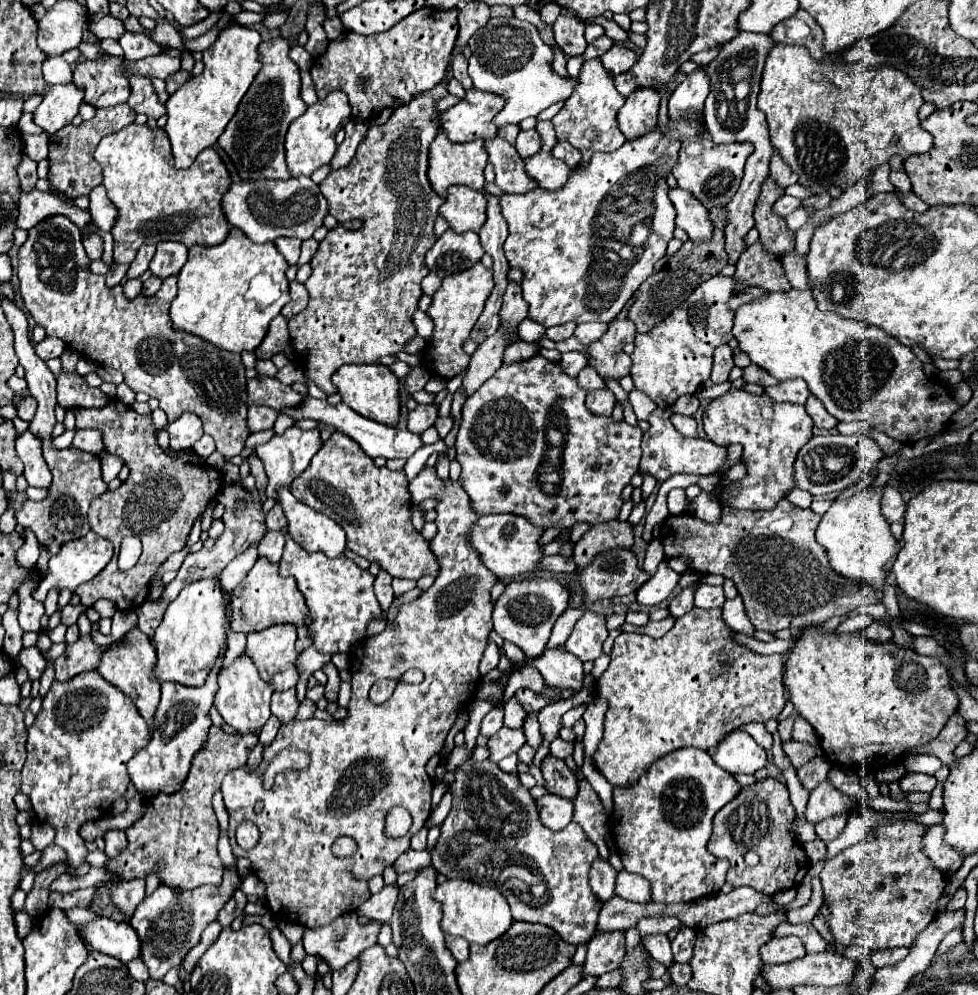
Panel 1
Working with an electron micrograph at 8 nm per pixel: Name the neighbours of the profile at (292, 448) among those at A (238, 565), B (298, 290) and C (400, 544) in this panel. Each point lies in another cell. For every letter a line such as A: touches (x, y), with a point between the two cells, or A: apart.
A: apart
B: apart
C: touches (307, 466)

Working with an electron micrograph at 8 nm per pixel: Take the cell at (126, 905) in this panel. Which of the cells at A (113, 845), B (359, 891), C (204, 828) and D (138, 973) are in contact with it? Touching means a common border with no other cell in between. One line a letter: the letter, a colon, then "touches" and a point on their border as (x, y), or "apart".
A: apart
B: apart
C: touches (129, 880)
D: apart

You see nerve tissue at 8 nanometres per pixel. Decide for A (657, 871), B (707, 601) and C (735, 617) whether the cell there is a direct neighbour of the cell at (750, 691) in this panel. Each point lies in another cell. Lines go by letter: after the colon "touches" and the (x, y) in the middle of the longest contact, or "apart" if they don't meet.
A: touches (663, 756)
B: touches (706, 609)
C: touches (723, 620)

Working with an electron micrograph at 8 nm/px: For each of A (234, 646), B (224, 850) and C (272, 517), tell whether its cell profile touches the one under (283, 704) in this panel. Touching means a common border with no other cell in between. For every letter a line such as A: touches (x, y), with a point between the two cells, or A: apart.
A: apart
B: apart
C: apart

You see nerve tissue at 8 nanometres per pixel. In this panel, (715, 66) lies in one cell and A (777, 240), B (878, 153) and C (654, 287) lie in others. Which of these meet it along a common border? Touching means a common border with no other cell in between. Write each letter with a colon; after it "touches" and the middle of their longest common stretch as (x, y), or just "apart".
A: touches (756, 201)
B: touches (757, 98)
C: touches (724, 235)

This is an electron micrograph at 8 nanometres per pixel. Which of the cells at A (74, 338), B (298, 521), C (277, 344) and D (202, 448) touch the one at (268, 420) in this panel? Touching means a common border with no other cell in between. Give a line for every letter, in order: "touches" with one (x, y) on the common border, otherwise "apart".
A: touches (246, 420)
B: apart
C: apart
D: apart

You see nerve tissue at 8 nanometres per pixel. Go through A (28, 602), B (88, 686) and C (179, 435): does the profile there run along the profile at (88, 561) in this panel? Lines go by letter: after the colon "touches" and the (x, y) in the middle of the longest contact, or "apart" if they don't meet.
A: touches (33, 596)
B: apart
C: apart

